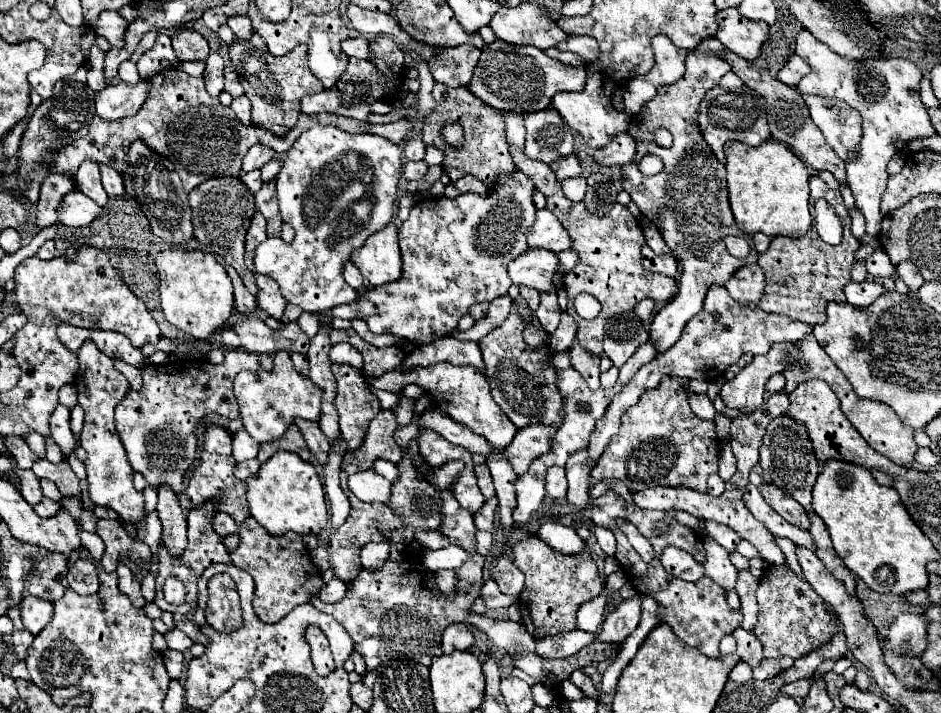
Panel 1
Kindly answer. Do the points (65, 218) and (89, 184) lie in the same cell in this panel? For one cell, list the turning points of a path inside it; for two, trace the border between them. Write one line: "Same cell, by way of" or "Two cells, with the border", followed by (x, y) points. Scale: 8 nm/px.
Two cells, with the border (75, 187), (94, 200), (96, 204), (103, 207)

